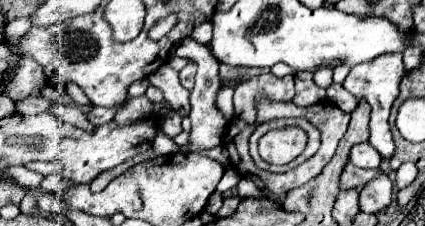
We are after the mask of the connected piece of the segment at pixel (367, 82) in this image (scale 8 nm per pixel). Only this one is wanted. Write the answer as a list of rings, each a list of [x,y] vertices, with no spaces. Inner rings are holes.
[[[393,52],[393,54],[381,54],[375,60],[357,64],[351,68],[349,76],[343,82],[343,88],[347,92],[351,92],[357,98],[365,98],[371,106],[371,136],[369,136],[369,144],[383,156],[389,158],[393,154],[393,138],[391,138],[391,130],[389,130],[389,112],[391,112],[391,104],[395,102],[395,98],[399,96],[399,82],[401,76],[405,74],[403,68],[403,54],[401,52]]]

